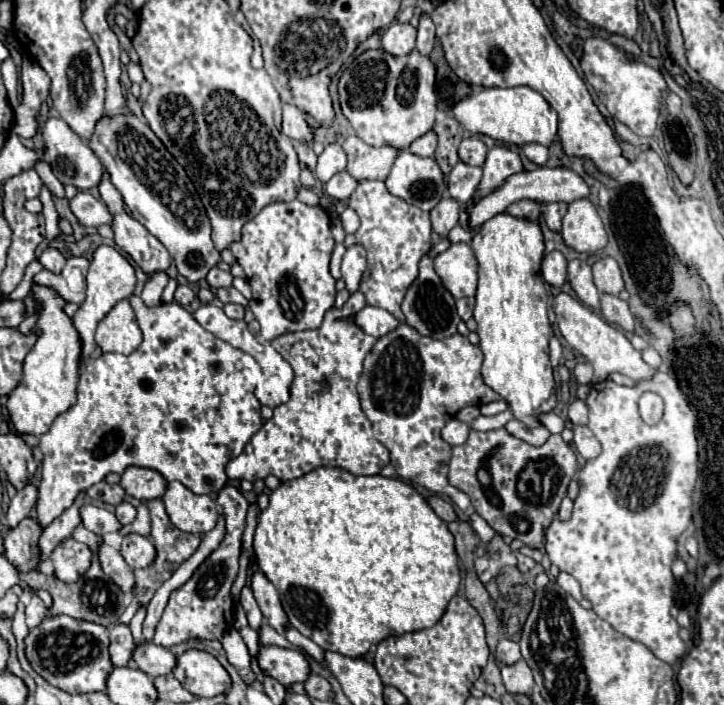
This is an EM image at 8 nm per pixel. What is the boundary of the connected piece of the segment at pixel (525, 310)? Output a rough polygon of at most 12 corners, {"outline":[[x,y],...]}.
{"outline":[[540,224],[474,234],[482,378],[514,418],[556,406]]}

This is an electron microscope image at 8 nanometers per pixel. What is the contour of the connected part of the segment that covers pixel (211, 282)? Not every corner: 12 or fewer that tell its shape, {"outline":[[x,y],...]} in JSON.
{"outline":[[218,266],[206,276],[210,288],[230,288],[232,274]]}

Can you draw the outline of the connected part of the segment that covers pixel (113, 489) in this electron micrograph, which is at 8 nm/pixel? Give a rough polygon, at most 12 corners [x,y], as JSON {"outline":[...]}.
{"outline":[[98,482],[86,490],[92,500],[106,504],[120,504],[124,488],[120,484],[110,486]]}

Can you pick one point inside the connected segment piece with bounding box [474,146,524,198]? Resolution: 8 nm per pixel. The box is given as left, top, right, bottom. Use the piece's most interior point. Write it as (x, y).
(501, 162)

